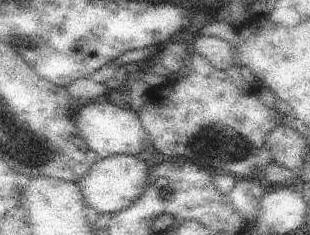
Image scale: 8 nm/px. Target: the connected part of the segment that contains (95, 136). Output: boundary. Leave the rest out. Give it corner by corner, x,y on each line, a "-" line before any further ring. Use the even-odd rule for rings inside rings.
110,101
83,102
83,107
78,111
78,129
88,147
99,159
105,159
116,155
130,155
139,157
150,143
148,131
144,129
137,112
132,109
124,109
121,104
114,104

